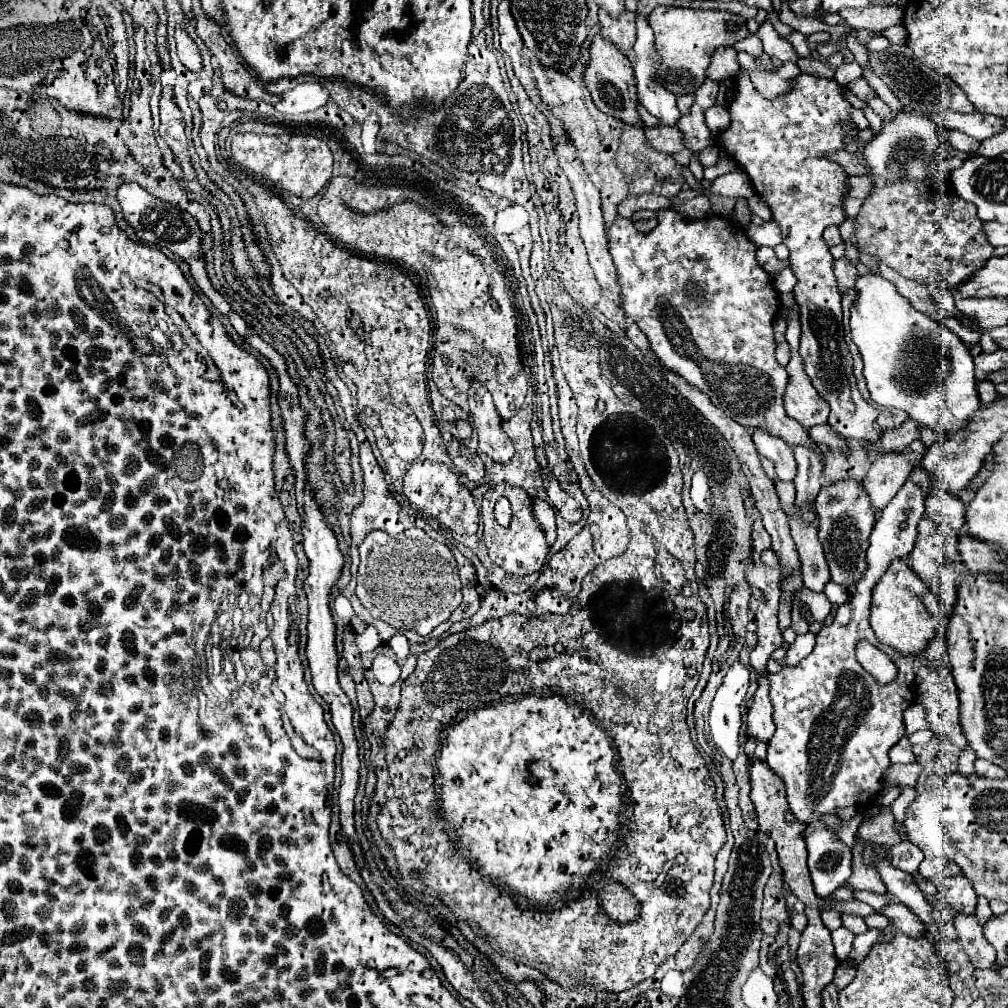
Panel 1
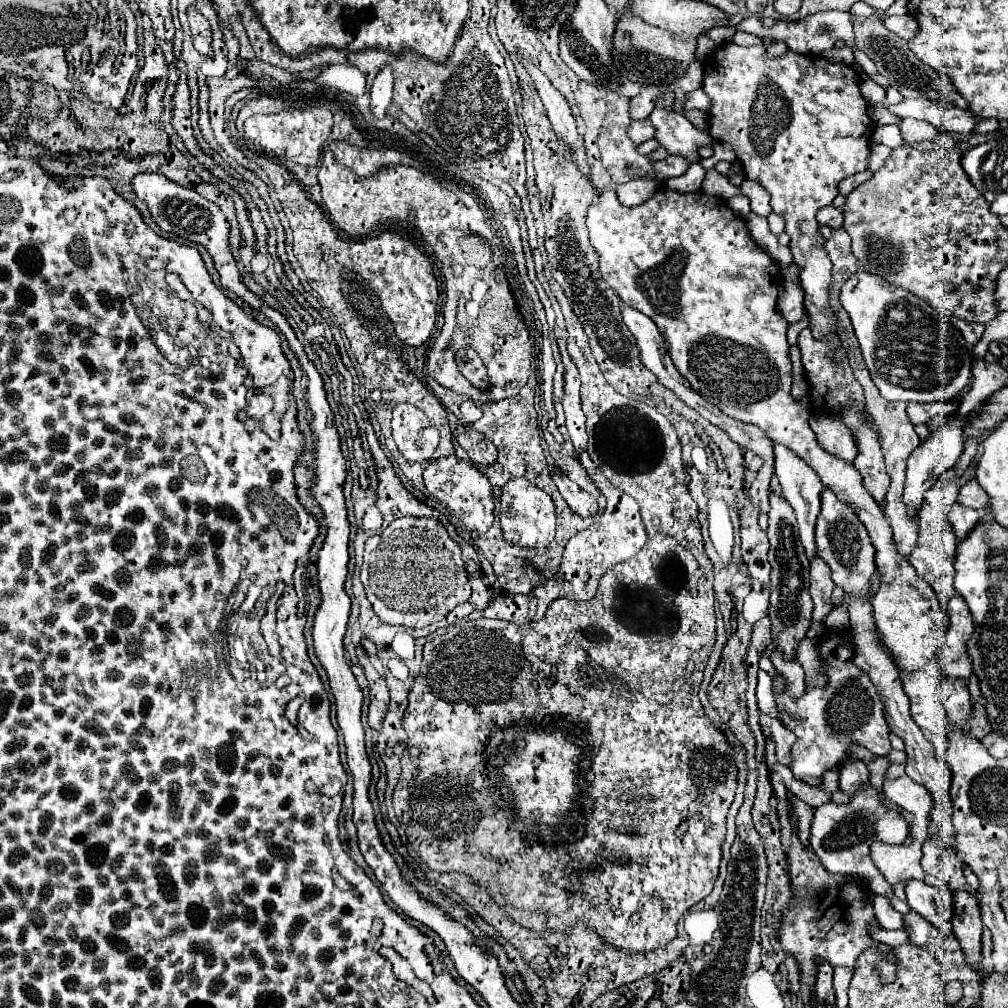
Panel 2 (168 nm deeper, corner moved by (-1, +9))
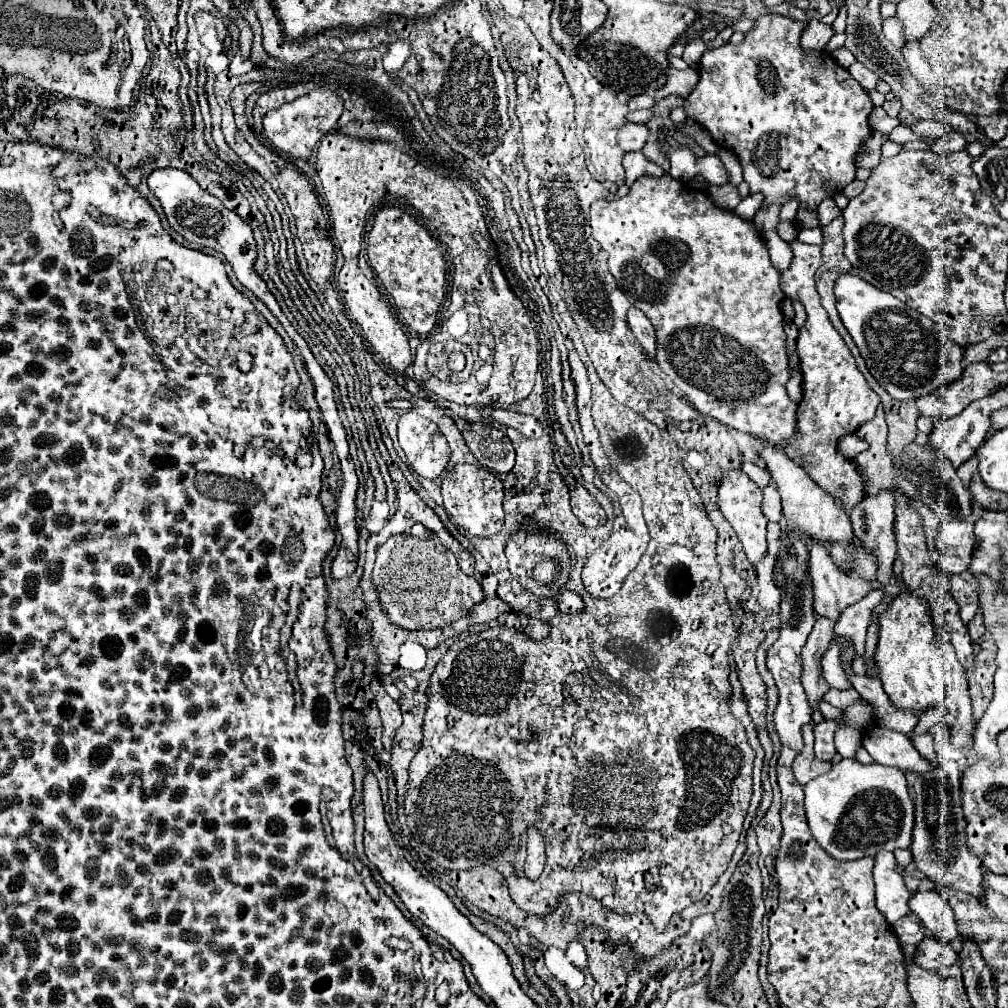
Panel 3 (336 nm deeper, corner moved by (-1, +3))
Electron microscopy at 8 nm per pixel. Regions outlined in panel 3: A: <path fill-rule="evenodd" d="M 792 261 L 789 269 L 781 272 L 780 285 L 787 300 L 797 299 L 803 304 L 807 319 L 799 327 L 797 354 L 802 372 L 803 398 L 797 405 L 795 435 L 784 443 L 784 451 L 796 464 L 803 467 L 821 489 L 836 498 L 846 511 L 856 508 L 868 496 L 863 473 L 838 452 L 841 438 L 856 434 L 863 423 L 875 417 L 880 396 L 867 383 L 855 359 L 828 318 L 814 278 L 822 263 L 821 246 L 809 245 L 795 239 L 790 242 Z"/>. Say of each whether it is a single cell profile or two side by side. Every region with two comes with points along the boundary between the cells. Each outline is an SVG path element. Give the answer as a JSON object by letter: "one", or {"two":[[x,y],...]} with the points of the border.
{"A":"one"}

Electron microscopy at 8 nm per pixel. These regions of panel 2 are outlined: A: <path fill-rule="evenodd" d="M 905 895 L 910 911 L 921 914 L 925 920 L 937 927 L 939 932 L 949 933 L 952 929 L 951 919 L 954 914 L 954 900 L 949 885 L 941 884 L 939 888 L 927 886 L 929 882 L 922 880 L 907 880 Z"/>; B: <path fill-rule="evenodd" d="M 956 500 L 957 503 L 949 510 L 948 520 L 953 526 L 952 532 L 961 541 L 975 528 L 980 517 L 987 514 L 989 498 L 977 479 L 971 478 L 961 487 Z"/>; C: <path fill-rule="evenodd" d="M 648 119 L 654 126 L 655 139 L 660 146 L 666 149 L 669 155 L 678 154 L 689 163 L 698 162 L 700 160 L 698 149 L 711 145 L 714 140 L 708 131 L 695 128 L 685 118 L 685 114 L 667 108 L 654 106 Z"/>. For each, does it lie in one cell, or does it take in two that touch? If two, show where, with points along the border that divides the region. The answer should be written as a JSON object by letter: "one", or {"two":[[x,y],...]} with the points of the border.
{"A":"one","B":{"two":[[957,503],[971,507],[981,515]]},"C":"one"}

